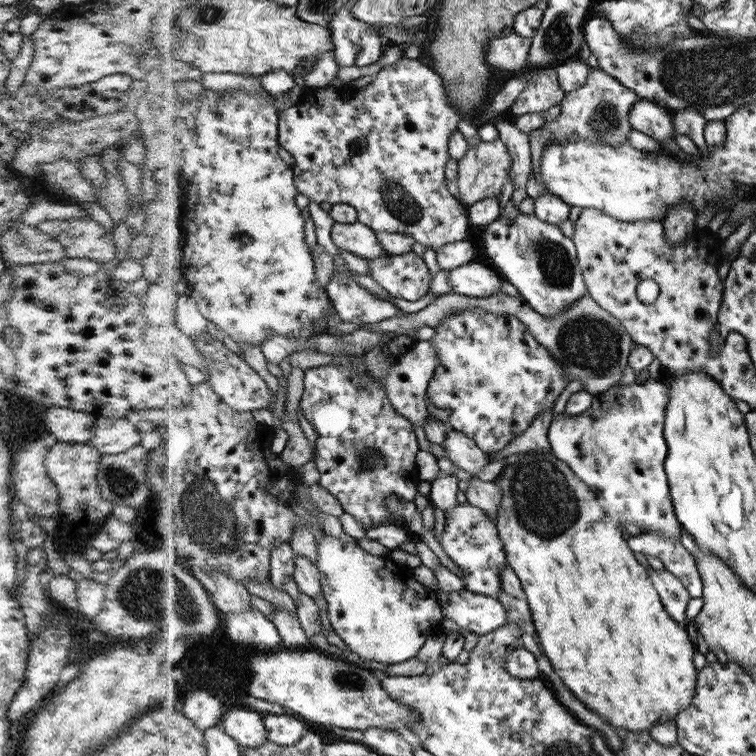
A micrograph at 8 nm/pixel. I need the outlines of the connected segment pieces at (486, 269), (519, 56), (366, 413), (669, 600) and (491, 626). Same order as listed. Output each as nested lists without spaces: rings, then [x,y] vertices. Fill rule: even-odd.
[[[485,262],[472,263],[448,271],[448,282],[456,294],[482,298],[501,292],[502,278]]]
[[[514,28],[506,29],[504,35],[488,41],[488,64],[510,72],[523,72],[527,68],[531,38],[518,35]]]
[[[330,364],[310,369],[301,408],[304,408],[306,418],[312,421],[320,434],[316,447],[320,483],[342,501],[345,511],[358,517],[364,527],[370,530],[376,524],[392,520],[394,513],[388,509],[388,498],[392,494],[404,502],[412,502],[416,498],[418,470],[414,458],[420,448],[411,420],[396,409],[392,399],[388,398],[386,386],[370,383],[366,378],[368,375],[360,373],[358,369],[348,371]]]
[[[648,569],[652,584],[659,589],[659,596],[666,605],[667,612],[680,624],[686,622],[686,606],[690,602],[688,589],[679,577],[674,576],[668,570]]]
[[[465,588],[450,592],[444,618],[477,635],[494,633],[507,623],[506,610],[498,599]]]

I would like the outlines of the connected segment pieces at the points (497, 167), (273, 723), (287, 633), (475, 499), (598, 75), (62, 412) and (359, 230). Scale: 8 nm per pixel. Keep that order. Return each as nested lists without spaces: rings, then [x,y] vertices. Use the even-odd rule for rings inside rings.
[[[500,139],[491,142],[480,141],[476,145],[469,145],[466,155],[457,162],[458,177],[456,182],[460,191],[460,197],[457,200],[464,206],[470,206],[486,198],[500,198],[501,189],[510,176],[512,162],[508,146]]]
[[[269,713],[265,717],[269,741],[282,746],[300,743],[308,733],[306,724],[299,716]]]
[[[274,609],[274,620],[284,638],[285,647],[292,649],[312,648],[310,637],[300,621],[299,613],[290,609]]]
[[[478,478],[468,481],[468,489],[463,495],[466,502],[476,508],[484,510],[484,513],[492,520],[498,516],[498,507],[502,503],[502,490],[495,481],[482,481]]]
[[[590,67],[586,83],[578,90],[566,93],[560,102],[560,116],[552,122],[544,122],[544,126],[538,129],[550,131],[552,136],[544,144],[550,143],[571,143],[584,140],[592,143],[608,145],[624,144],[628,135],[632,132],[630,114],[639,96],[634,89],[620,83],[616,77],[604,72],[600,67]]]
[[[56,405],[48,407],[45,415],[45,426],[58,441],[86,443],[92,435],[94,415]]]
[[[359,221],[355,224],[335,222],[332,239],[339,248],[368,261],[385,256],[388,252],[383,249],[377,231]]]

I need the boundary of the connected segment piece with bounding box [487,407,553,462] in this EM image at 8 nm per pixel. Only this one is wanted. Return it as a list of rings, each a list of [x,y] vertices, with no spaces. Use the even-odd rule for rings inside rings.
[[[550,407],[540,413],[520,436],[516,436],[515,443],[508,444],[508,447],[502,448],[498,452],[488,453],[488,462],[504,460],[503,458],[507,458],[512,454],[530,451],[551,451],[548,431],[550,430],[553,419],[552,410],[553,407]]]

